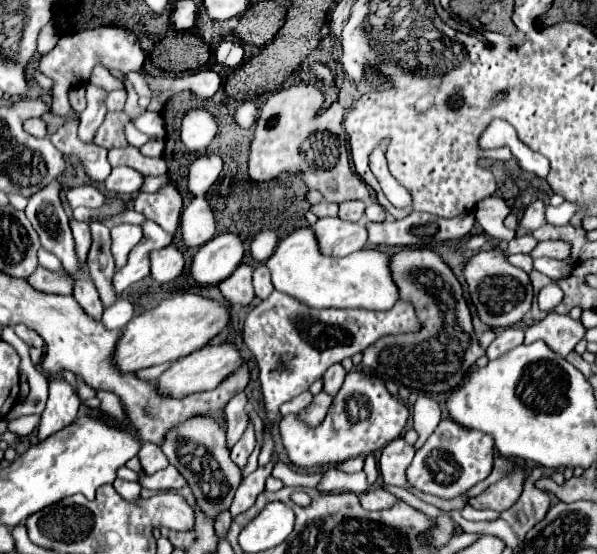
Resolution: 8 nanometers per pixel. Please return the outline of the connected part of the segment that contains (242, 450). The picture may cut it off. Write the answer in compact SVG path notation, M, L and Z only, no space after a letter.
M250 422L248 430L246 430L244 436L240 438L240 442L236 442L236 444L232 446L232 460L236 462L236 466L238 466L240 470L246 468L248 458L250 458L254 446L256 446L256 438L254 438L254 426L252 426L252 422Z

